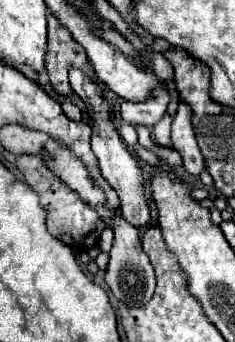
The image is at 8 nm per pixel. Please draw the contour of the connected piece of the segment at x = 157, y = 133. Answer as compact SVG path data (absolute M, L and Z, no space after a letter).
M169 85L167 89L170 93L171 101L168 105L167 113L165 114L163 119L154 126L153 133L158 145L172 148L173 143L170 138L170 130L173 117L177 111L179 95L176 91L176 87L173 87L173 85Z

